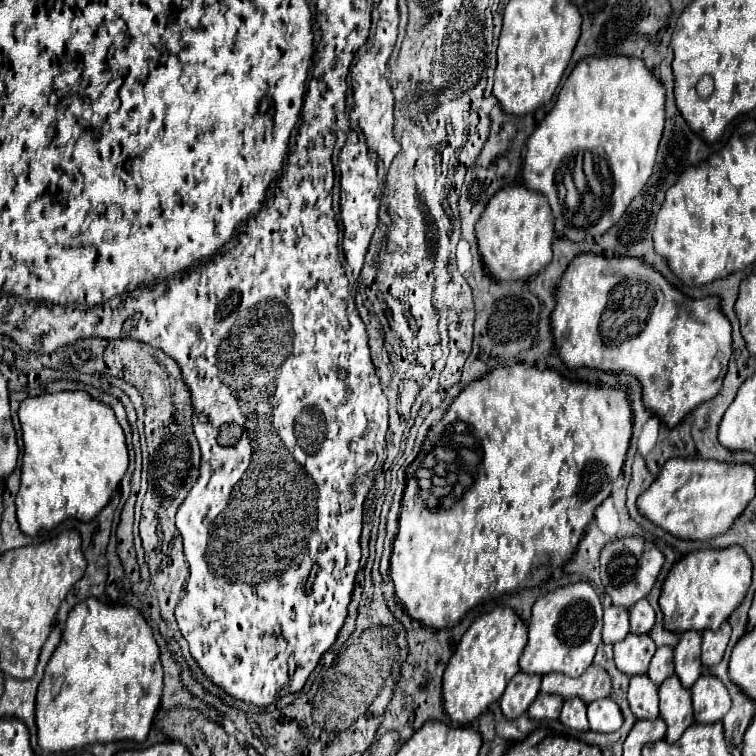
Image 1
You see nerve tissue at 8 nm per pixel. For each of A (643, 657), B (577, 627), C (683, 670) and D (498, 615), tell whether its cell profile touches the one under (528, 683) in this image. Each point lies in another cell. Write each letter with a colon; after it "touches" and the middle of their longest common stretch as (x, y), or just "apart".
A: apart
B: touches (530, 673)
C: apart
D: touches (507, 685)

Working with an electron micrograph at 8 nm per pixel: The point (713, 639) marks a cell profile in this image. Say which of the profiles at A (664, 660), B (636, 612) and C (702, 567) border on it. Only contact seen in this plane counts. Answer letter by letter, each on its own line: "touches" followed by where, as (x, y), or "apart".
A: apart
B: apart
C: touches (714, 627)

